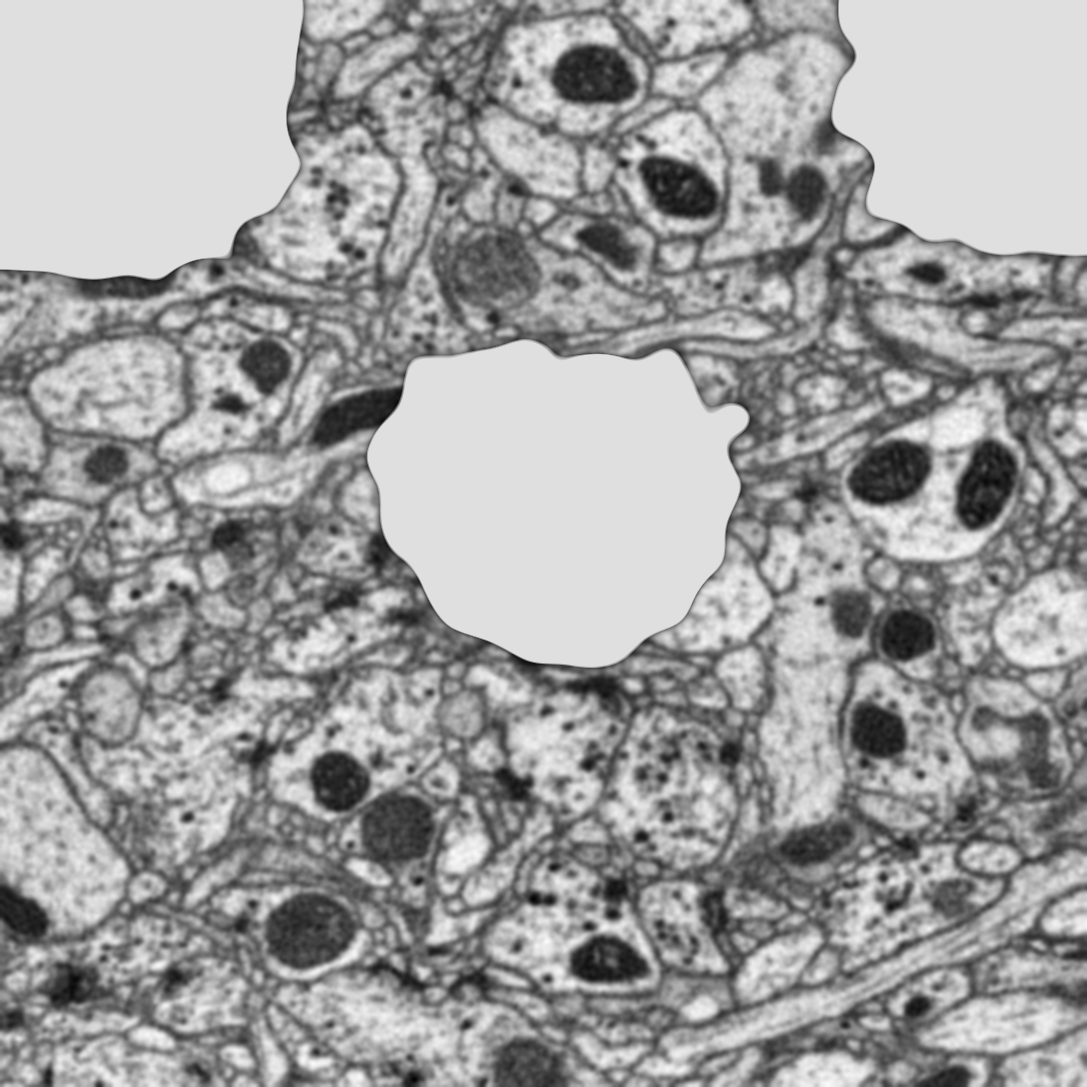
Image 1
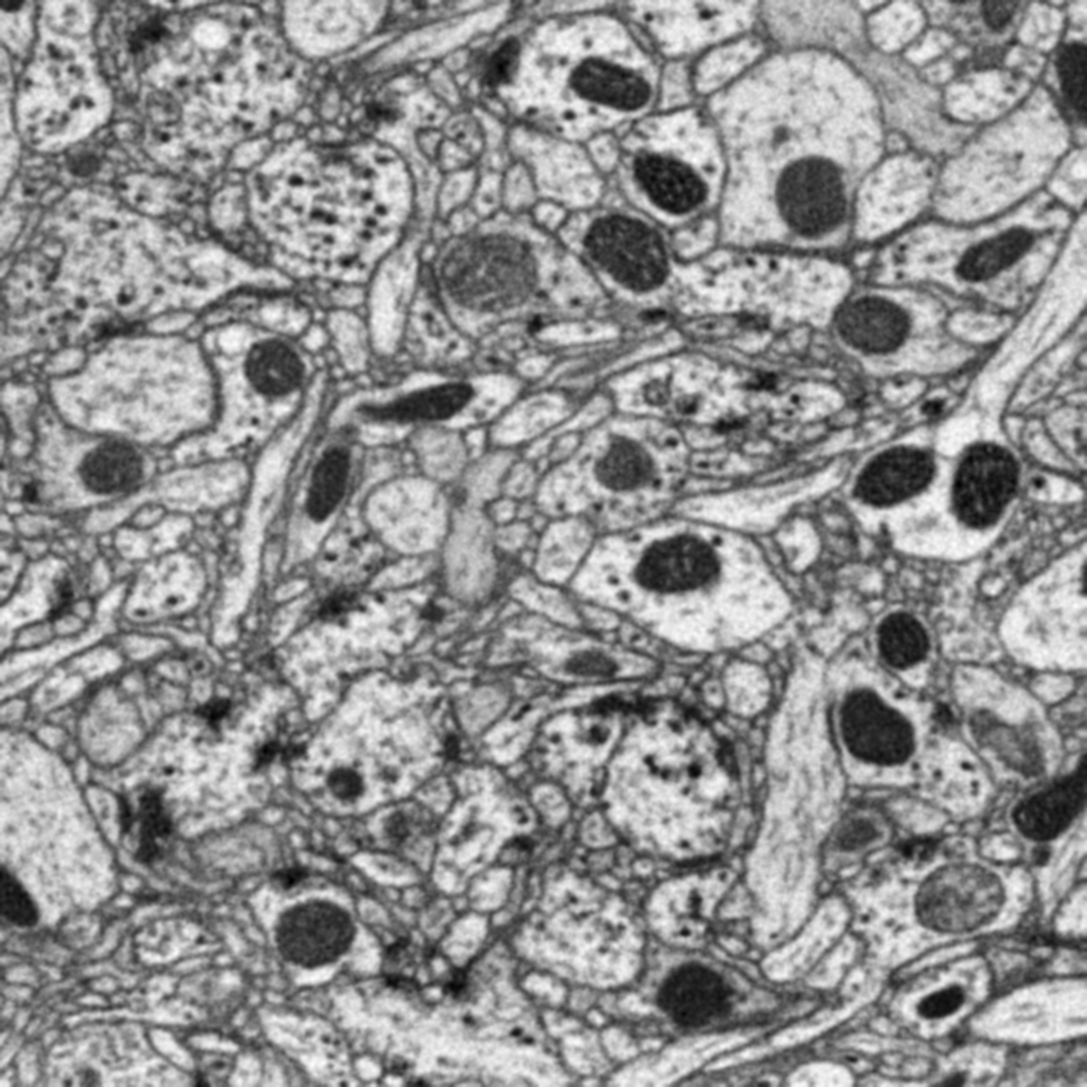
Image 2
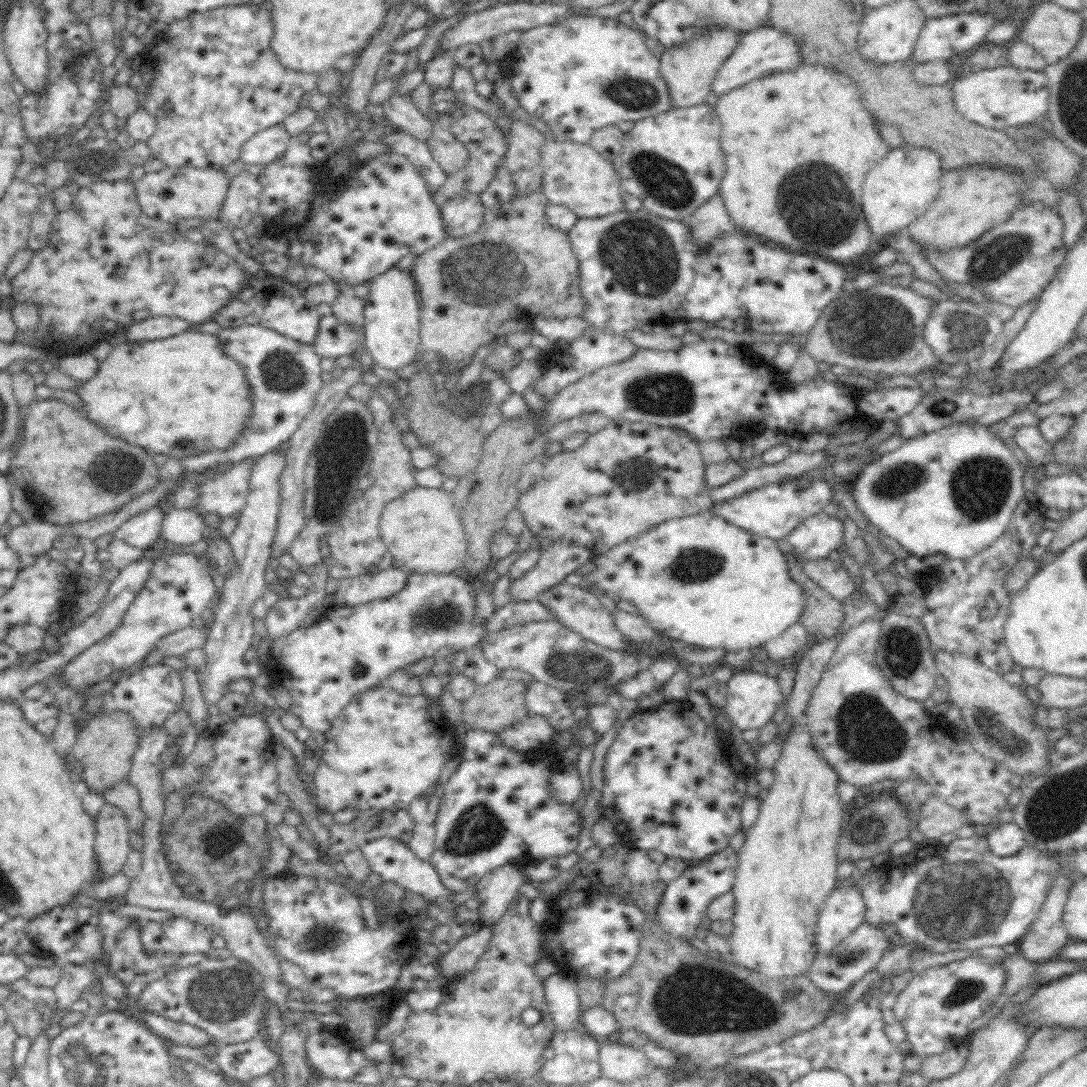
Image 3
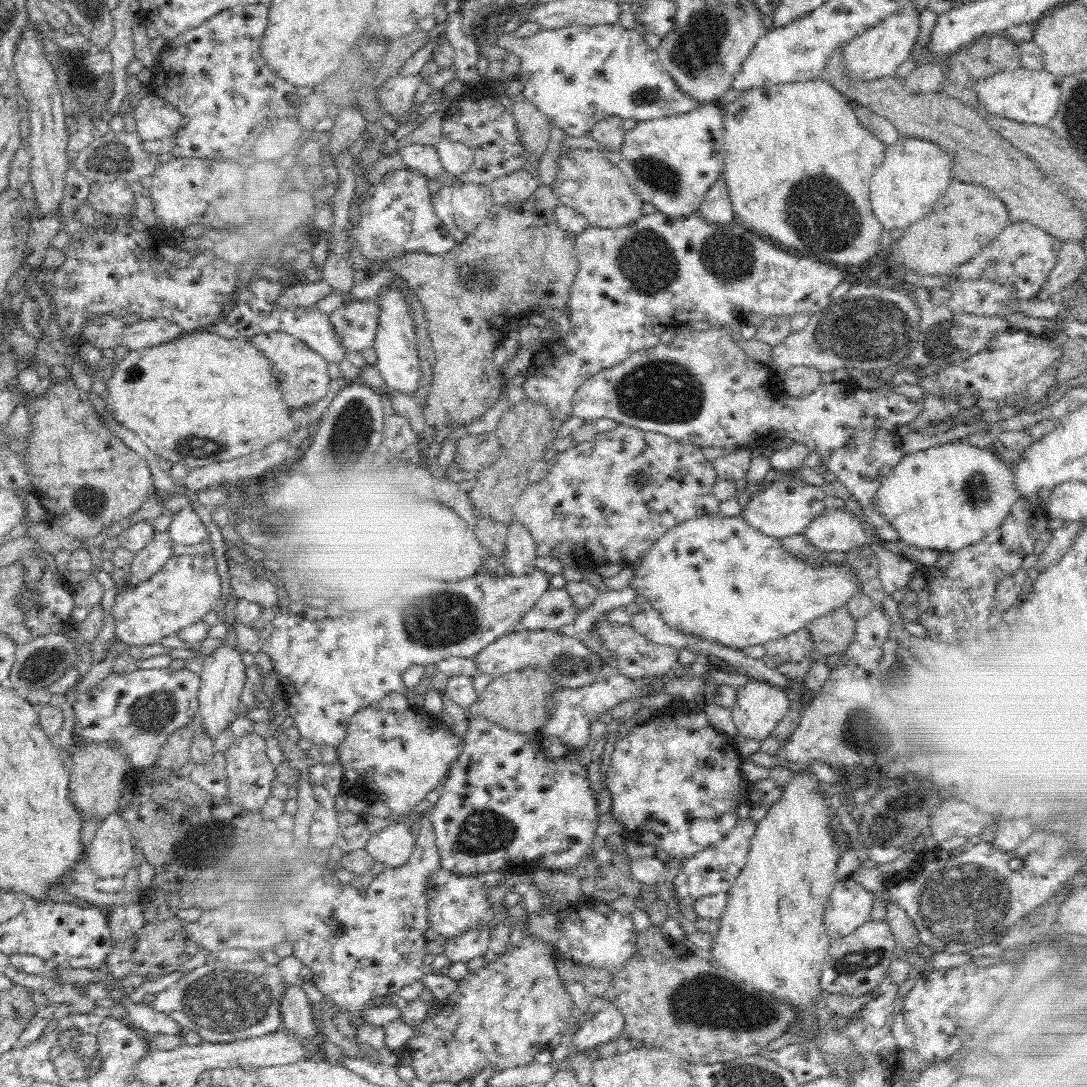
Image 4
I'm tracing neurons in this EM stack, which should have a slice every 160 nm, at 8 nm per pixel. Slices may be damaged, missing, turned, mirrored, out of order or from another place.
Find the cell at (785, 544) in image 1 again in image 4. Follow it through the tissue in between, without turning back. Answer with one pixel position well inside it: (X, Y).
(835, 531)

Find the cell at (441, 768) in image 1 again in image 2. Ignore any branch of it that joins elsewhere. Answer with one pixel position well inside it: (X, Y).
(437, 796)

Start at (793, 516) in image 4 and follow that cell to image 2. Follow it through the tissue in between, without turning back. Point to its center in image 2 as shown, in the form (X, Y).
(753, 510)

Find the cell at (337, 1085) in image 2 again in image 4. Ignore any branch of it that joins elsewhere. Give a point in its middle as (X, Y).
(386, 1075)

